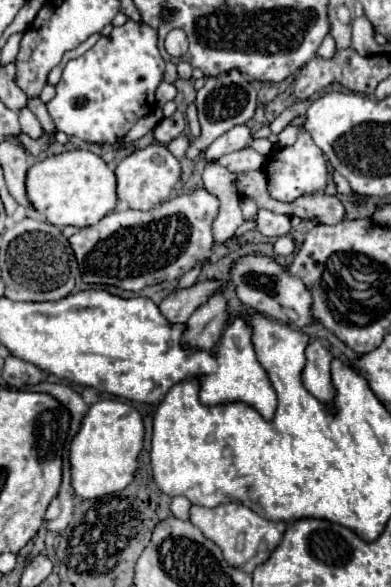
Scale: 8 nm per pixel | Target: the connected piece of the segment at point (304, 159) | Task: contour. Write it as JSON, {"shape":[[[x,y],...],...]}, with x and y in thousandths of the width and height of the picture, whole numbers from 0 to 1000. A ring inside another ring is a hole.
{"shape":[[[767,228],[752,249],[711,256],[701,269],[685,273],[675,290],[685,296],[691,334],[721,344],[747,344],[772,330],[798,330],[808,324],[824,324],[839,310],[839,286],[834,273],[824,269],[824,256],[798,242],[798,235],[788,235],[788,228]]]}

